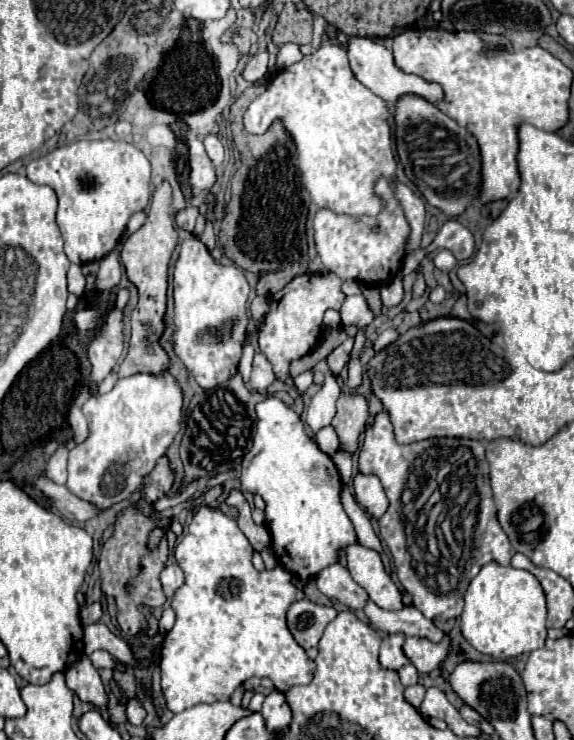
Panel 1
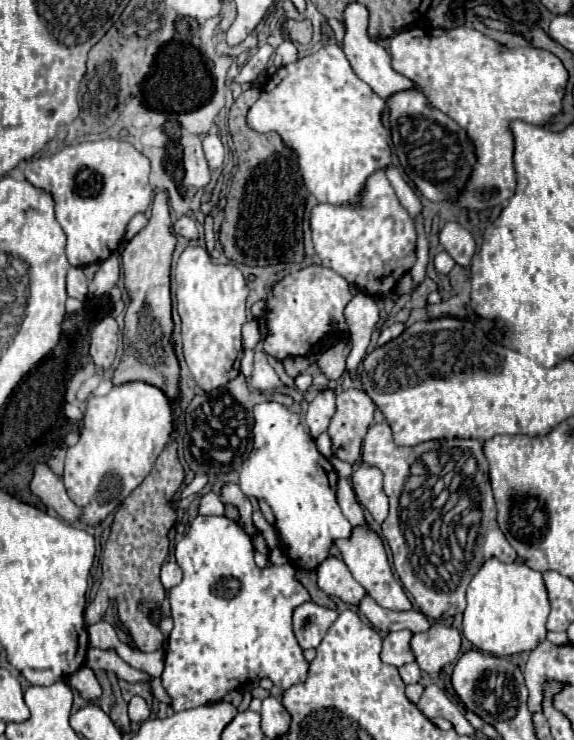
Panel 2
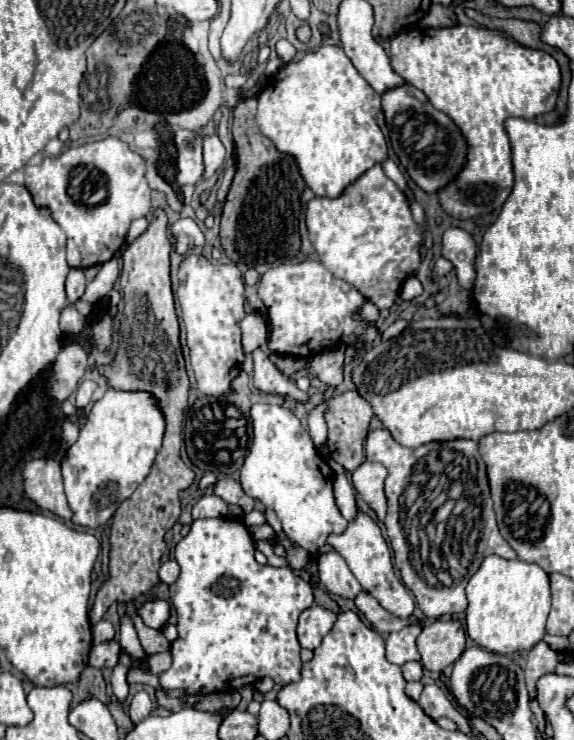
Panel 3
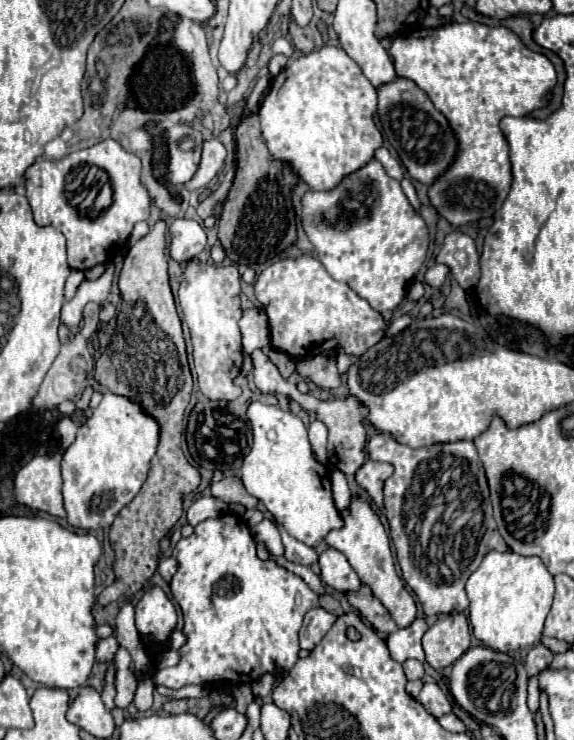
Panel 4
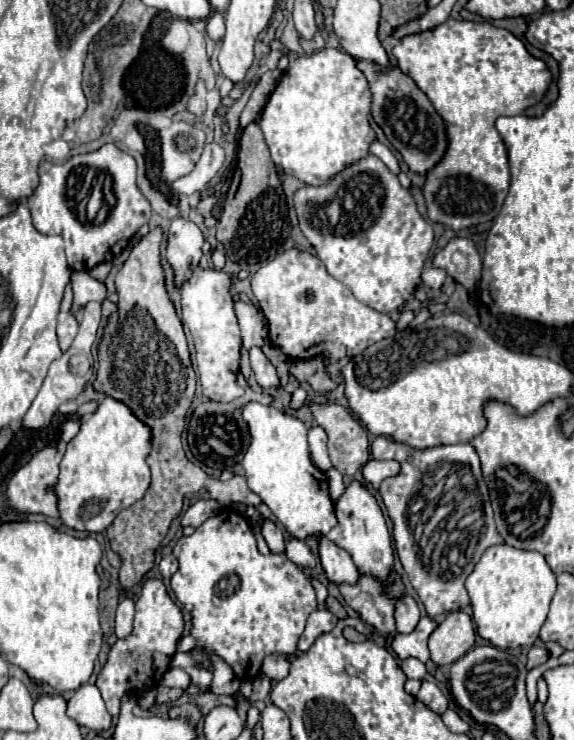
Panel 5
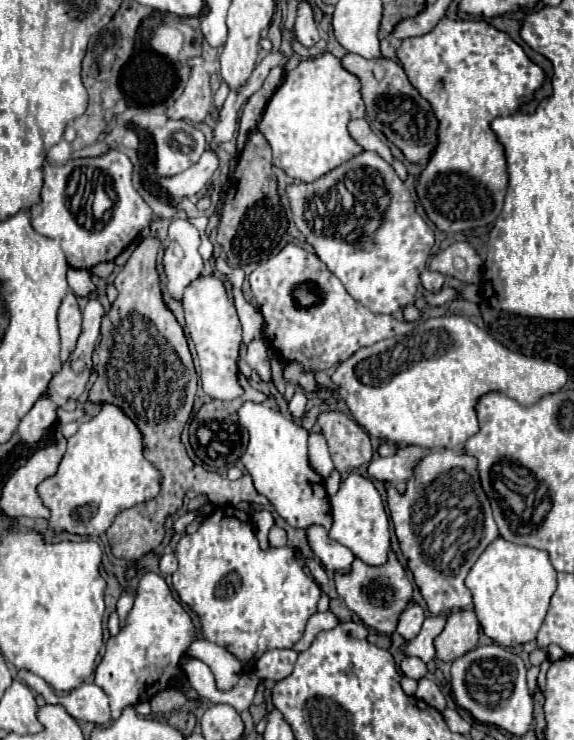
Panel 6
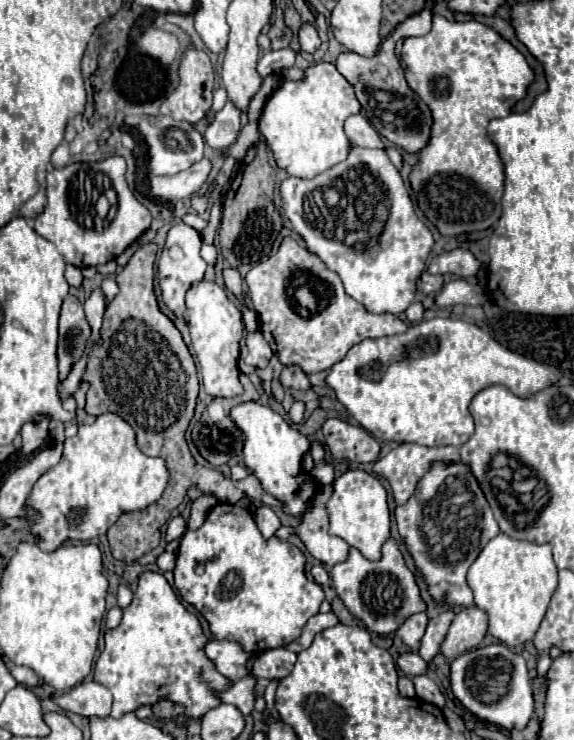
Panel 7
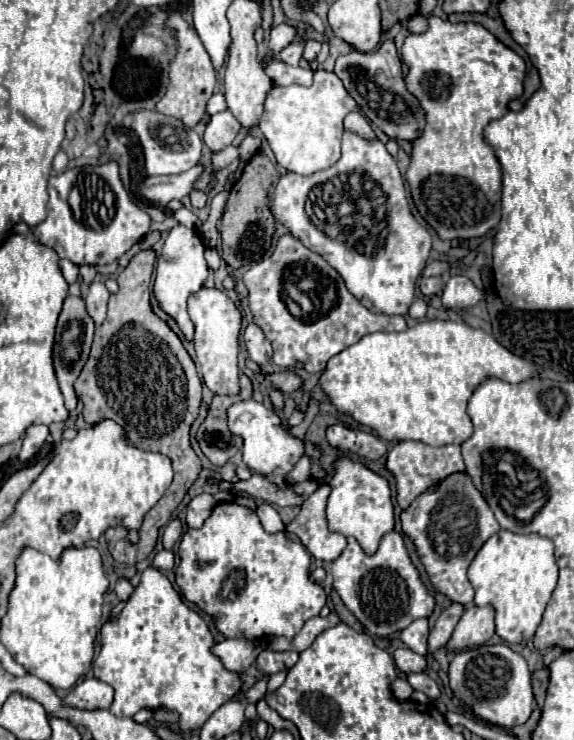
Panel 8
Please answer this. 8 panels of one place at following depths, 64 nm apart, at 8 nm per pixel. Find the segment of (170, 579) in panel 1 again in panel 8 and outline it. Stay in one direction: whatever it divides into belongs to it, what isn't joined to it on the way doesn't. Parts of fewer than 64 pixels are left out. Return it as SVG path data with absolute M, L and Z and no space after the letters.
M162 550L162 552L158 552L156 558L154 558L154 566L156 566L158 570L162 570L162 572L172 570L172 568L174 568L174 554L172 554L170 550Z

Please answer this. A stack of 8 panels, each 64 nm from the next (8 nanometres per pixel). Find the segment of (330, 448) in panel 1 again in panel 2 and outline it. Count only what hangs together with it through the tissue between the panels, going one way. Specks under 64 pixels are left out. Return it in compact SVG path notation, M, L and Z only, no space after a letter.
M322 432L318 438L316 438L316 446L318 446L318 450L326 456L326 458L332 458L332 438L328 436L328 432Z

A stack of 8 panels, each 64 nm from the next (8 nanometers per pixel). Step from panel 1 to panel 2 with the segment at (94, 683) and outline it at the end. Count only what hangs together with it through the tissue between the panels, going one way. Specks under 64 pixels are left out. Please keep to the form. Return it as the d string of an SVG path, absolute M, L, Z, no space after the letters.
M82 666L80 670L76 670L70 678L68 678L70 686L74 690L78 690L82 694L82 698L86 700L98 700L102 696L102 686L94 674L94 670L90 666Z

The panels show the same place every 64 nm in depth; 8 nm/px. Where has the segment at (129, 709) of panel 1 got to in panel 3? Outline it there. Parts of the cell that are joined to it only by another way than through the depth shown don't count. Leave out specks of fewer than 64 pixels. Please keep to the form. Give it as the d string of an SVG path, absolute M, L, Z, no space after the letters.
M138 692L138 694L134 694L128 712L130 712L130 720L132 720L134 724L138 724L140 720L148 718L150 712L152 712L152 702L150 702L148 694L146 694L146 692Z

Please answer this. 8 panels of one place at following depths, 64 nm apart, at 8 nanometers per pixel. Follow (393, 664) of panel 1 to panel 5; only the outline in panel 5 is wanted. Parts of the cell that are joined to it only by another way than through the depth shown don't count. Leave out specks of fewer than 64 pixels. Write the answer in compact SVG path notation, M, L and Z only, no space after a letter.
M428 616L420 618L418 626L414 628L414 632L410 634L396 634L390 648L396 652L396 656L400 660L404 658L418 658L420 662L428 662L430 654L428 654L428 646L426 646L426 640L430 636L430 632L436 628L436 622L430 620Z

